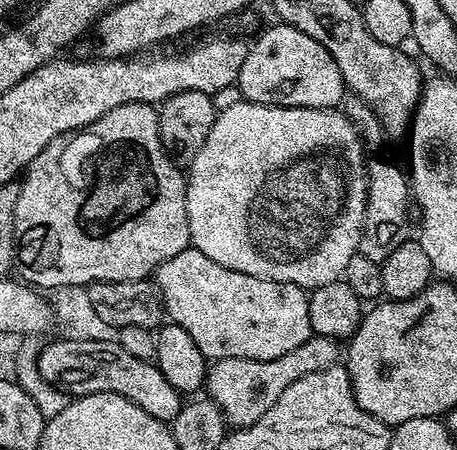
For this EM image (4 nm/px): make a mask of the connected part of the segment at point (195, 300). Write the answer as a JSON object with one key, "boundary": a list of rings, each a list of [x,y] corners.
{"boundary":[[[193,246],[181,250],[181,254],[173,254],[169,262],[161,265],[153,274],[153,283],[158,289],[163,311],[169,317],[170,323],[189,330],[193,342],[197,342],[197,350],[201,350],[201,354],[211,362],[225,358],[281,358],[281,354],[297,350],[297,346],[301,346],[301,342],[305,342],[313,334],[309,322],[308,289],[293,282],[253,278],[253,274],[241,274],[237,270],[217,266],[213,258],[205,258],[205,254],[201,254],[201,250]]]}

